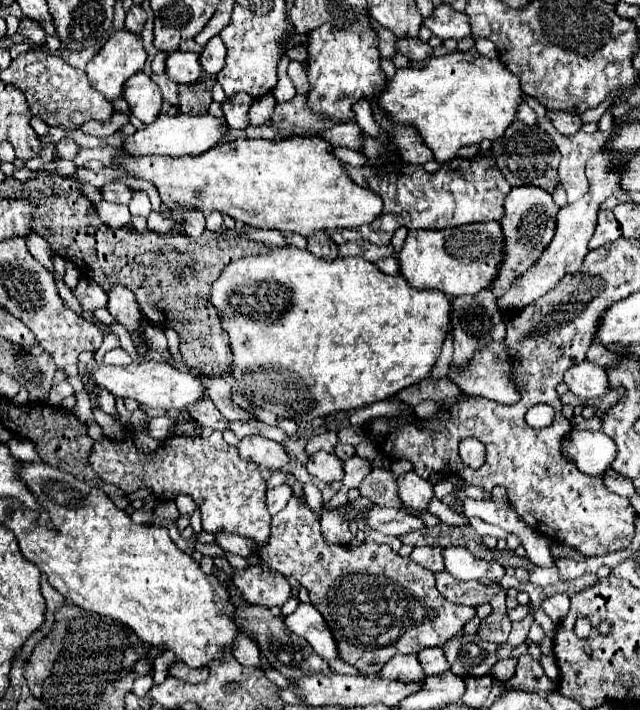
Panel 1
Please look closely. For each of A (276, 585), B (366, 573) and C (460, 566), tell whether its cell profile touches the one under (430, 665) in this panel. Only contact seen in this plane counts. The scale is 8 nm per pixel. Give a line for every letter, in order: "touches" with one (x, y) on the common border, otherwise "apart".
A: apart
B: touches (430, 647)
C: apart

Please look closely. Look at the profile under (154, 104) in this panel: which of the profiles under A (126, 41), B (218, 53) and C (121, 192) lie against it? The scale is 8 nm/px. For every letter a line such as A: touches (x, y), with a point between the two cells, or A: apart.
A: touches (127, 80)
B: apart
C: apart

